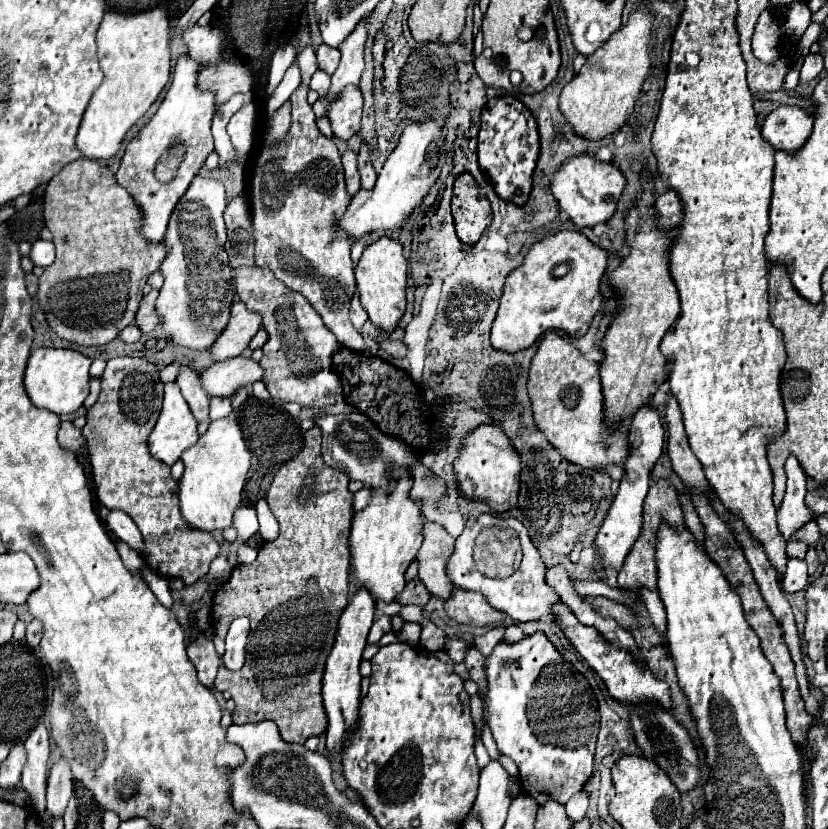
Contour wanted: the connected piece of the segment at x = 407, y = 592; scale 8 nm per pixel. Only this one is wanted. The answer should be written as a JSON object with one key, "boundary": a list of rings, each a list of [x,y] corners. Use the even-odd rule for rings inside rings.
{"boundary":[[[413,562],[413,564],[409,566],[407,574],[405,574],[407,584],[405,584],[403,592],[399,592],[399,594],[395,596],[395,600],[397,600],[399,604],[417,604],[417,606],[425,606],[425,604],[429,602],[429,598],[431,598],[429,590],[427,590],[425,584],[419,580],[417,566],[419,566],[419,564]]]}

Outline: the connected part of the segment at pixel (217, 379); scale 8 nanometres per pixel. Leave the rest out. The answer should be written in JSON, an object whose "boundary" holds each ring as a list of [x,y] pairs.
{"boundary":[[[231,358],[215,362],[201,374],[209,396],[231,396],[239,386],[263,380],[265,372],[253,358]]]}

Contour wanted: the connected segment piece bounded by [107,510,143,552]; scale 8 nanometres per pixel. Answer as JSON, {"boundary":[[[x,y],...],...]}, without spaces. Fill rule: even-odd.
{"boundary":[[[109,510],[107,516],[107,528],[125,544],[129,544],[133,550],[141,552],[143,548],[143,540],[139,536],[139,528],[135,526],[135,522],[131,520],[129,514],[121,512],[121,510]]]}

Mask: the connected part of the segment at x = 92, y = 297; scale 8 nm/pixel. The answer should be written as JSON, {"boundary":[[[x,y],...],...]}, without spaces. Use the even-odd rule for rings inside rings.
{"boundary":[[[79,158],[71,164],[67,164],[47,186],[45,190],[45,226],[53,232],[53,244],[57,248],[57,258],[51,266],[45,268],[43,276],[39,278],[39,292],[37,292],[37,298],[39,298],[39,306],[43,308],[43,312],[47,314],[47,322],[49,326],[57,332],[59,338],[65,338],[69,342],[75,342],[75,344],[83,344],[83,346],[105,346],[109,344],[111,340],[115,340],[119,336],[119,332],[127,326],[127,324],[133,324],[133,318],[135,318],[135,312],[139,308],[139,300],[143,298],[143,286],[147,282],[147,276],[153,274],[155,270],[159,270],[161,262],[165,260],[165,242],[147,242],[143,236],[141,236],[141,226],[143,226],[143,212],[141,208],[137,206],[137,202],[129,196],[129,192],[117,184],[115,180],[115,174],[101,162],[97,160],[89,160],[89,158]],[[107,274],[107,280],[87,280],[87,278],[97,278],[97,276],[105,276]]]}

